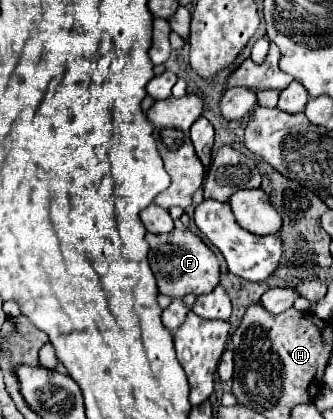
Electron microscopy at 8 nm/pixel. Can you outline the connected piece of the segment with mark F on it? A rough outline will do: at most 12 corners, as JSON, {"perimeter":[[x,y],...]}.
{"perimeter":[[192,231],[146,233],[162,295],[210,293],[216,255]]}

